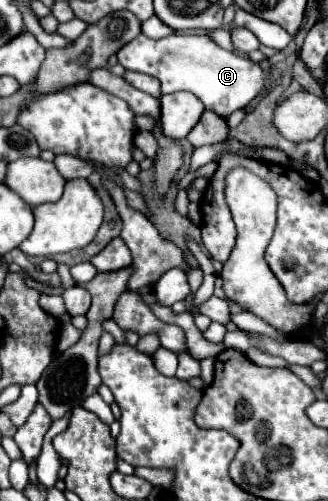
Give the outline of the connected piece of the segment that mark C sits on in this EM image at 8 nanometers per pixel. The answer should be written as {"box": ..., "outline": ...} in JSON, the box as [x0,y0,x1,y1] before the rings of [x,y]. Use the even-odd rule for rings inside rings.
{"box":[116,34,282,116],"outline":[[[144,34],[136,36],[136,40],[128,42],[120,52],[116,54],[118,62],[126,70],[150,74],[160,80],[162,94],[188,90],[196,94],[206,108],[212,108],[212,112],[220,116],[228,116],[238,108],[244,108],[250,104],[258,94],[272,92],[276,86],[280,86],[282,72],[276,68],[262,70],[260,64],[220,48],[208,34],[170,34],[160,40],[152,40]]]}

